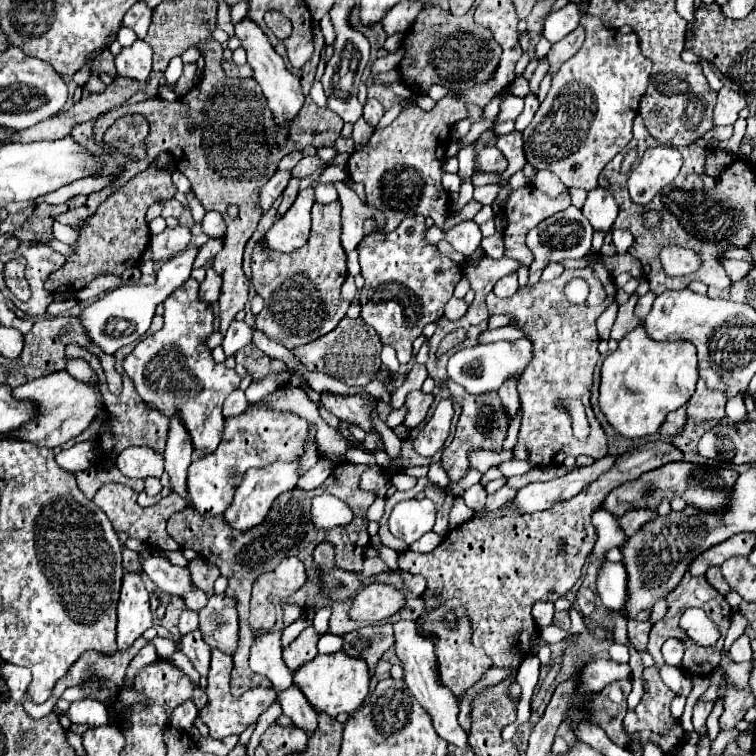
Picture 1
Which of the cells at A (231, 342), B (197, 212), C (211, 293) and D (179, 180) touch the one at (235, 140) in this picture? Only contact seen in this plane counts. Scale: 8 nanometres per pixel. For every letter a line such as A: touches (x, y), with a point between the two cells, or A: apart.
A: touches (228, 325)
B: touches (199, 200)
C: touches (221, 277)
D: touches (185, 177)

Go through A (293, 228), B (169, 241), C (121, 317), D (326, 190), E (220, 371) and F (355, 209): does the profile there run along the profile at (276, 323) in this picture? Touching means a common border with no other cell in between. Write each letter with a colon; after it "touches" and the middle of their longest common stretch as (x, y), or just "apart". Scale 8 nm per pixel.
A: touches (297, 248)
B: apart
C: apart
D: touches (325, 203)
E: apart
F: touches (341, 226)

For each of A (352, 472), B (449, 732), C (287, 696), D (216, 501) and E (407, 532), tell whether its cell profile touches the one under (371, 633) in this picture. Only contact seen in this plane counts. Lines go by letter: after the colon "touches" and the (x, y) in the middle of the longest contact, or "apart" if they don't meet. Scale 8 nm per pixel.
A: touches (354, 629)
B: touches (393, 634)
C: apart
D: apart
E: apart

